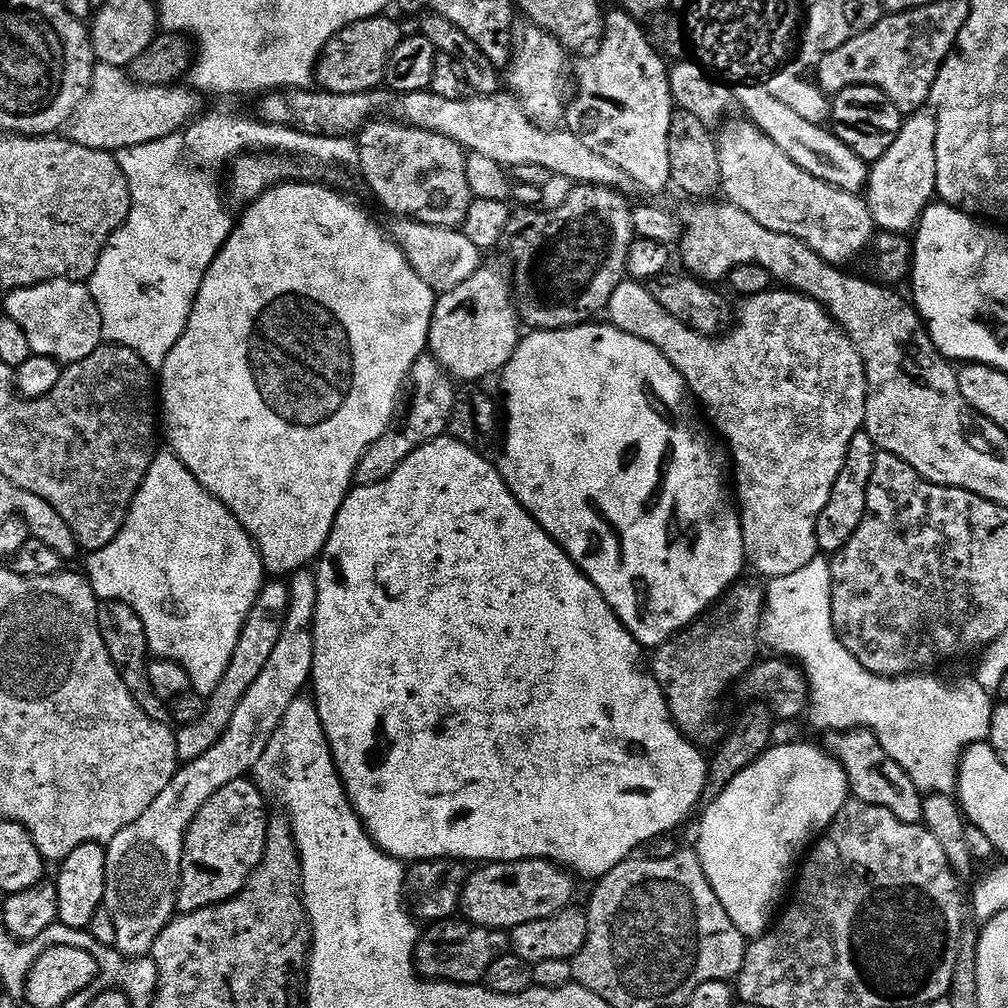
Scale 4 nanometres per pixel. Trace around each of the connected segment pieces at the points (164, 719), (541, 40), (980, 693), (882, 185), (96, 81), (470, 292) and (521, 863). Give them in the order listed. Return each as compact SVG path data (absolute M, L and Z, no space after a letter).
M117 600L103 601L98 610L98 630L102 634L102 642L106 642L106 650L122 678L126 682L126 690L134 698L134 702L146 713L149 718L159 724L168 724L170 708L167 703L152 693L148 681L148 661L150 649L146 638L146 626L142 626L142 618L130 607Z
M528 26L515 41L510 63L507 65L509 66L508 76L506 72L506 88L509 88L507 91L515 97L532 123L549 130L555 129L559 125L556 123L559 120L561 123L566 116L564 71L568 68L568 60L564 55L566 49L556 37L543 32L541 28Z
M818 554L809 564L802 566L802 570L794 570L794 574L777 576L767 581L766 595L764 597L764 618L760 621L760 639L763 647L765 649L768 647L772 651L769 653L775 654L780 658L787 658L789 661L803 667L804 675L808 682L808 711L806 713L806 720L809 720L814 727L821 728L824 734L839 734L857 730L873 732L878 738L882 750L886 750L886 754L890 754L890 758L894 762L898 762L898 766L902 766L904 773L914 782L914 786L920 789L921 793L955 793L956 771L960 768L960 755L971 744L980 744L983 740L985 743L994 731L993 697L986 690L982 690L975 682L968 682L965 688L959 688L956 684L943 684L938 677L932 676L936 674L913 674L911 676L897 676L895 678L891 676L876 676L870 670L866 670L862 666L862 662L858 662L858 658L854 658L854 654L850 654L850 650L846 650L846 646L842 646L842 642L836 636L836 631L832 625L832 565L823 555Z
M912 114L900 125L894 146L871 165L866 199L872 223L880 232L908 234L917 227L922 213L933 203L938 178L936 157L936 117Z
M97 63L88 99L67 125L67 139L90 150L102 150L113 154L130 146L158 142L187 128L201 115L201 97L195 91L185 88L151 88L145 84L137 84L125 69Z
M481 266L472 277L456 284L437 299L428 335L428 348L432 357L444 367L444 371L457 381L480 380L483 376L494 375L495 372L496 375L503 373L514 350L520 345L520 328L522 329L522 321L514 303L514 289L509 273L504 273L500 268Z
M519 860L509 864L493 864L491 862L483 865L484 872L473 871L469 875L464 889L460 895L459 911L464 912L463 919L471 922L480 930L511 930L522 926L526 922L538 922L548 920L554 914L558 914L562 909L569 907L573 903L572 895L576 888L573 877L559 864L552 864L549 860Z

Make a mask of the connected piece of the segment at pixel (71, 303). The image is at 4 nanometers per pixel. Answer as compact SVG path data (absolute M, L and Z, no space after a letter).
M47 280L29 288L14 288L4 300L6 316L17 323L23 343L33 356L45 356L61 366L76 364L101 351L102 318L87 283Z

